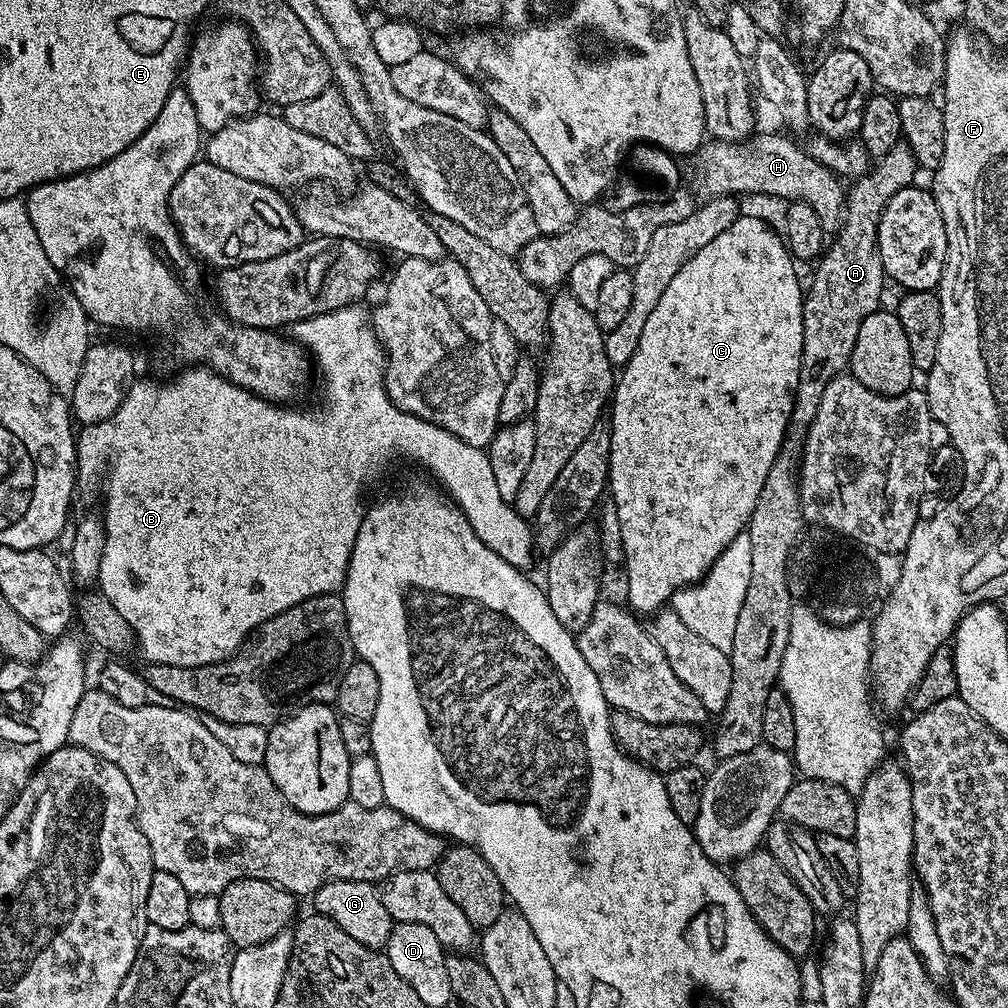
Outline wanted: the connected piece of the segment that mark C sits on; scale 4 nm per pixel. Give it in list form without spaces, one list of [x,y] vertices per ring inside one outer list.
[[[737,215],[736,221],[722,230],[722,234],[714,238],[714,242],[702,246],[702,250],[698,250],[698,254],[686,261],[678,274],[674,274],[670,286],[666,286],[662,298],[658,298],[658,306],[654,306],[650,319],[646,321],[642,338],[638,338],[638,350],[634,350],[634,358],[623,365],[621,372],[624,373],[621,376],[619,373],[615,381],[610,397],[612,437],[608,455],[608,488],[611,503],[616,505],[618,514],[622,565],[628,571],[627,603],[637,613],[655,613],[671,601],[675,592],[697,583],[702,573],[711,568],[712,563],[720,557],[720,552],[726,550],[726,546],[730,546],[730,542],[734,542],[734,538],[738,538],[738,534],[747,529],[750,514],[754,514],[758,494],[762,494],[762,486],[766,486],[766,474],[770,474],[770,466],[774,466],[774,458],[778,454],[780,443],[784,441],[788,421],[792,419],[792,402],[800,377],[805,289],[802,284],[800,288],[796,267],[797,261],[788,251],[788,246],[777,229],[775,232],[766,221],[759,220],[756,216]]]

